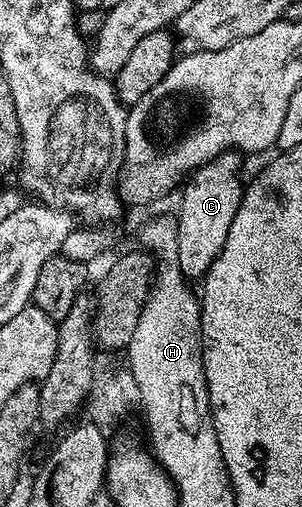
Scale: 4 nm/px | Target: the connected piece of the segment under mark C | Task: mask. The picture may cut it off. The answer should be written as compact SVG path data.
M237 151L222 152L192 171L179 191L180 211L174 221L176 262L189 280L203 279L226 242L230 224L234 222L234 212L238 212L238 204L242 204L244 195L246 178L240 175L244 170L243 160Z

